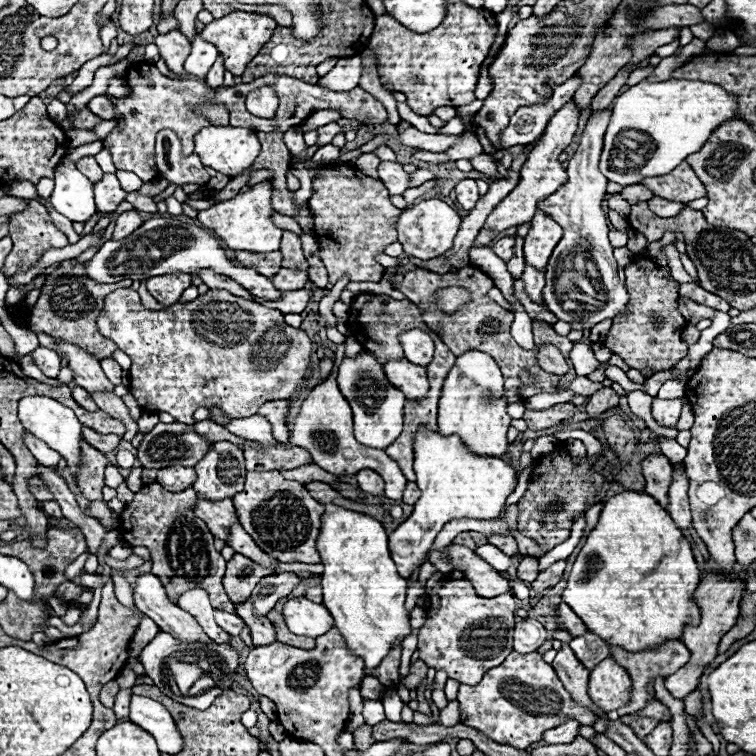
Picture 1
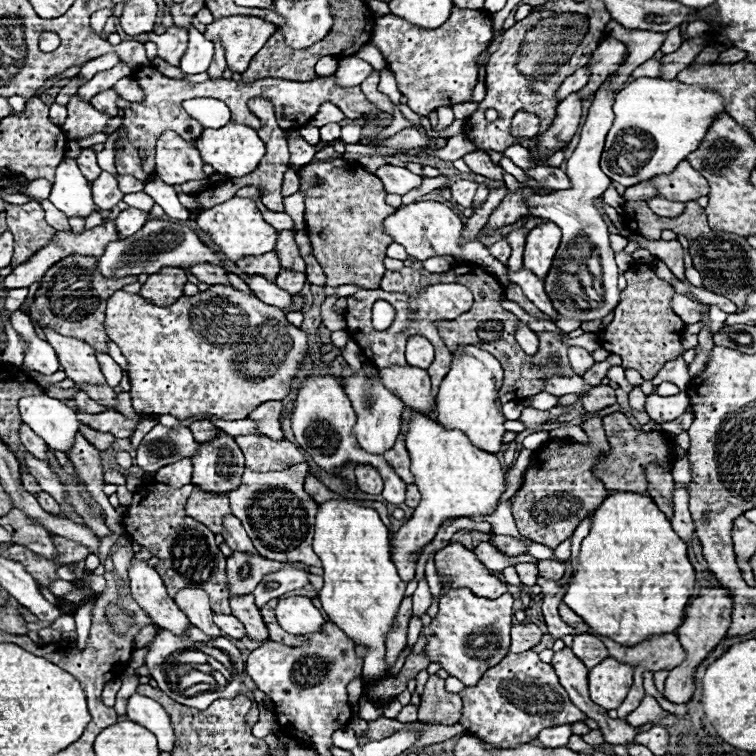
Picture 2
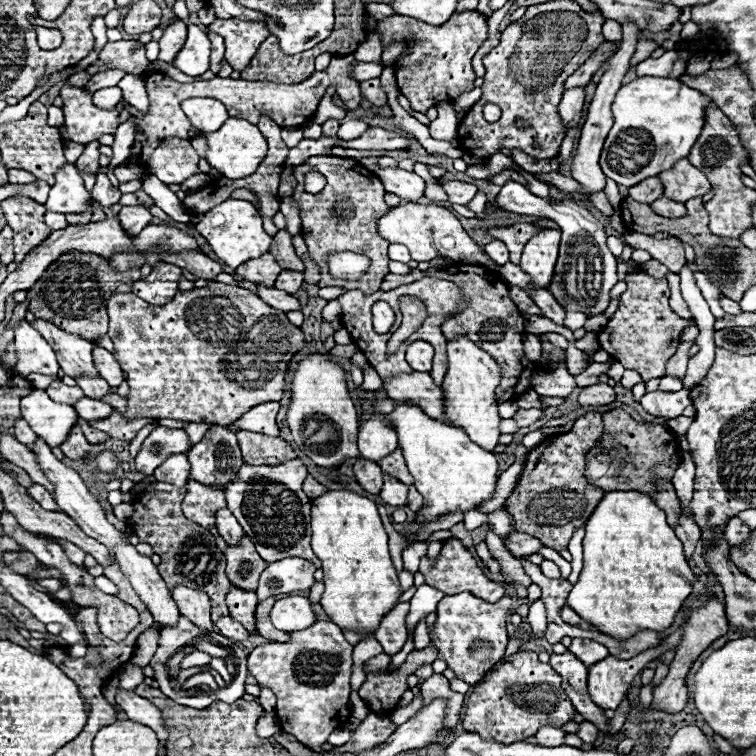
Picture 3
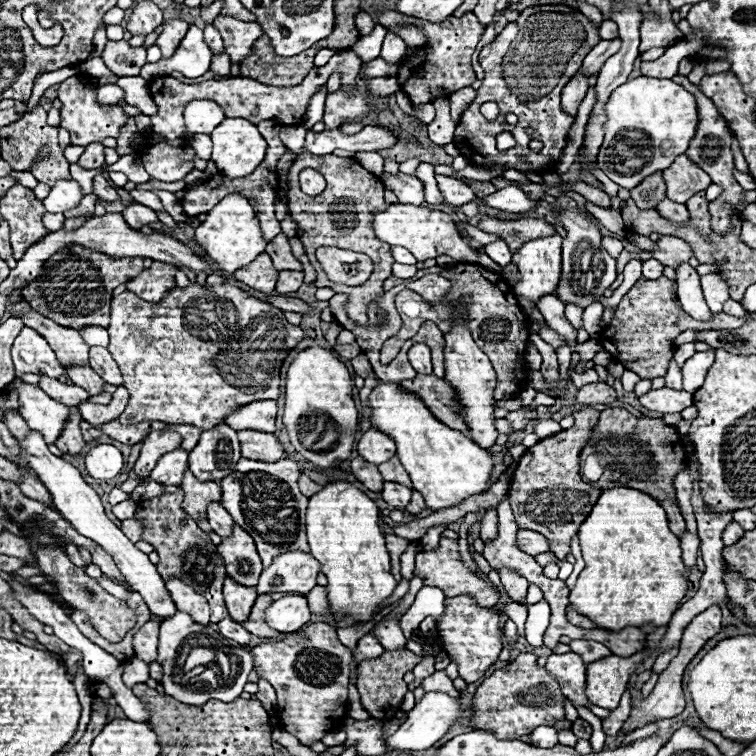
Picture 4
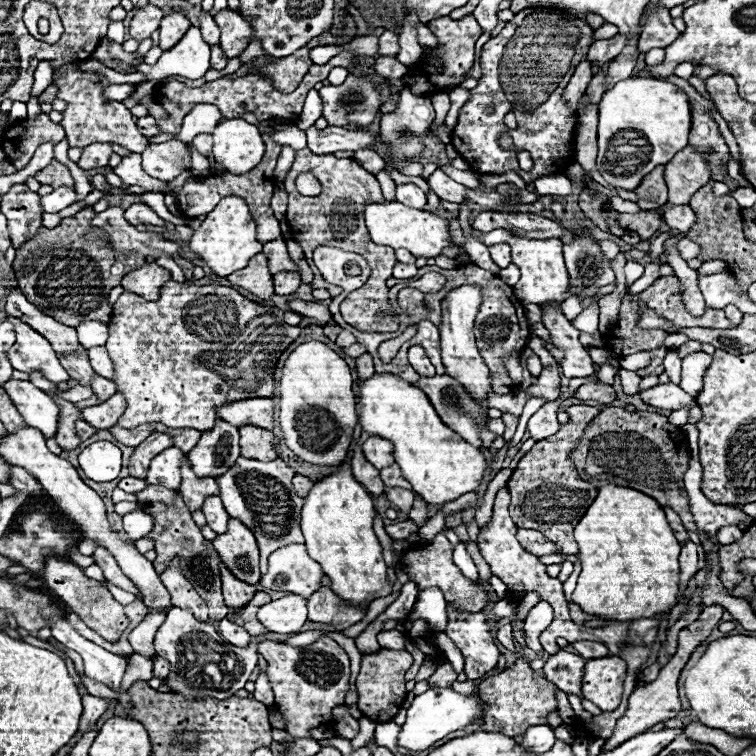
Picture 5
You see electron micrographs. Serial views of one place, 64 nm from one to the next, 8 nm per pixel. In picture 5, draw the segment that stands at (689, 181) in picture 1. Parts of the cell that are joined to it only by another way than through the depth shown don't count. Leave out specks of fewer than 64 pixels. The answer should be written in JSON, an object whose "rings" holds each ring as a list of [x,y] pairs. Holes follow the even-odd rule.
{"rings":[[[686,146],[666,164],[664,178],[668,184],[668,204],[688,204],[692,194],[710,178],[708,160],[704,154],[694,152],[692,146]]]}

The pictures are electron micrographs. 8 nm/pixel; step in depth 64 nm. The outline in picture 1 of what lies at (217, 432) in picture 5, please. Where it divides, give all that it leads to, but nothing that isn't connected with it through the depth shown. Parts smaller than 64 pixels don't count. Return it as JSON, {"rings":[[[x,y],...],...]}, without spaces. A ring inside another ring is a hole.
{"rings":[[[228,440],[214,442],[204,458],[194,466],[194,490],[206,500],[224,500],[244,488],[244,454]]]}

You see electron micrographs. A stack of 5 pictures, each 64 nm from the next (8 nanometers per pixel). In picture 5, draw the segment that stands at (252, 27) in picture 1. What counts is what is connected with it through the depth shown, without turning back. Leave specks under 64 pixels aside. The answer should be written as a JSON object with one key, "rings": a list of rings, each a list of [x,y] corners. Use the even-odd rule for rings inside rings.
{"rings":[[[228,8],[220,10],[214,16],[214,20],[216,20],[218,28],[222,30],[220,48],[226,52],[228,58],[240,56],[252,40],[252,28],[242,20],[242,16],[238,12],[232,12]]]}

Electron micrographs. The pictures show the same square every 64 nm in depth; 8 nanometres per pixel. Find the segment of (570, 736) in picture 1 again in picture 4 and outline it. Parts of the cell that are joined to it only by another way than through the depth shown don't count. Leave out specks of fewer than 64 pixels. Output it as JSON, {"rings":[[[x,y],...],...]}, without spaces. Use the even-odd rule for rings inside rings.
{"rings":[[[538,726],[530,732],[530,738],[538,748],[552,748],[552,744],[558,742],[558,730],[554,730],[552,726]]]}

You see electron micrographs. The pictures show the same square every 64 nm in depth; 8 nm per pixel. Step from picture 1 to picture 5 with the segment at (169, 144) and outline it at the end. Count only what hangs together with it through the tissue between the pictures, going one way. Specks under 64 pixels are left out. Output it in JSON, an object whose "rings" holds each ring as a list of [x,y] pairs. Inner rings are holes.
{"rings":[[[180,140],[148,144],[142,152],[142,168],[152,178],[172,182],[184,170],[190,170],[190,152]]]}

